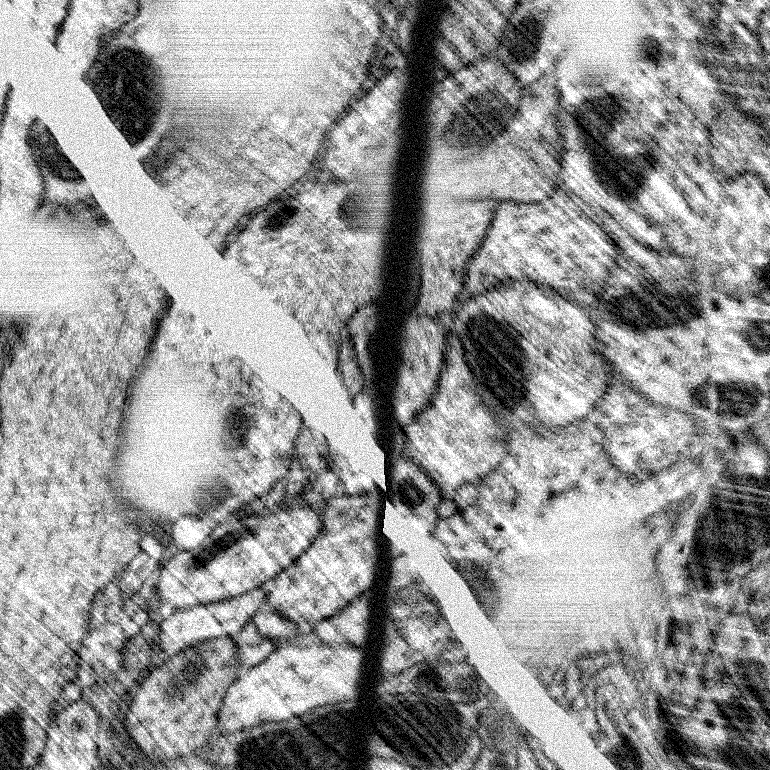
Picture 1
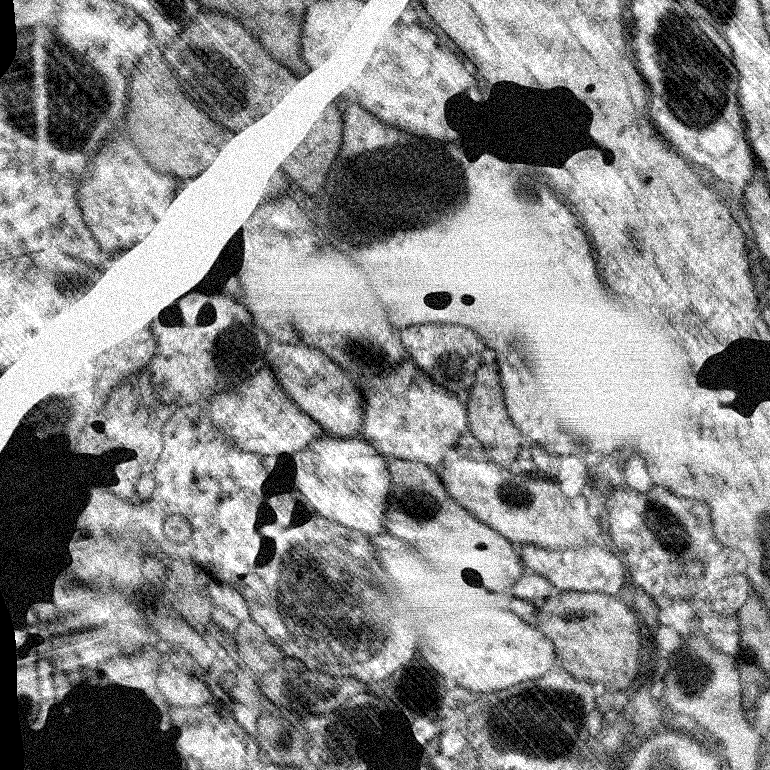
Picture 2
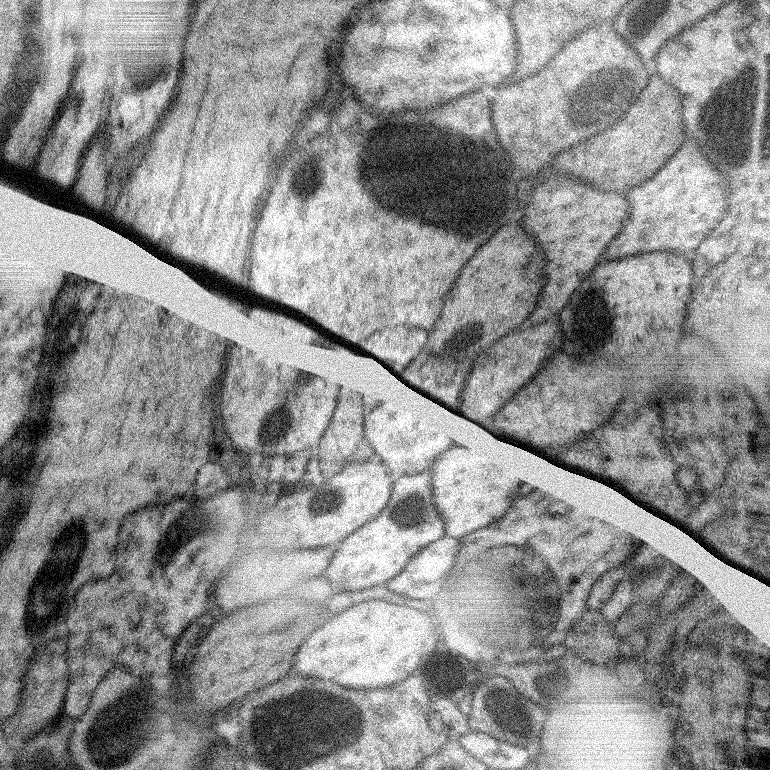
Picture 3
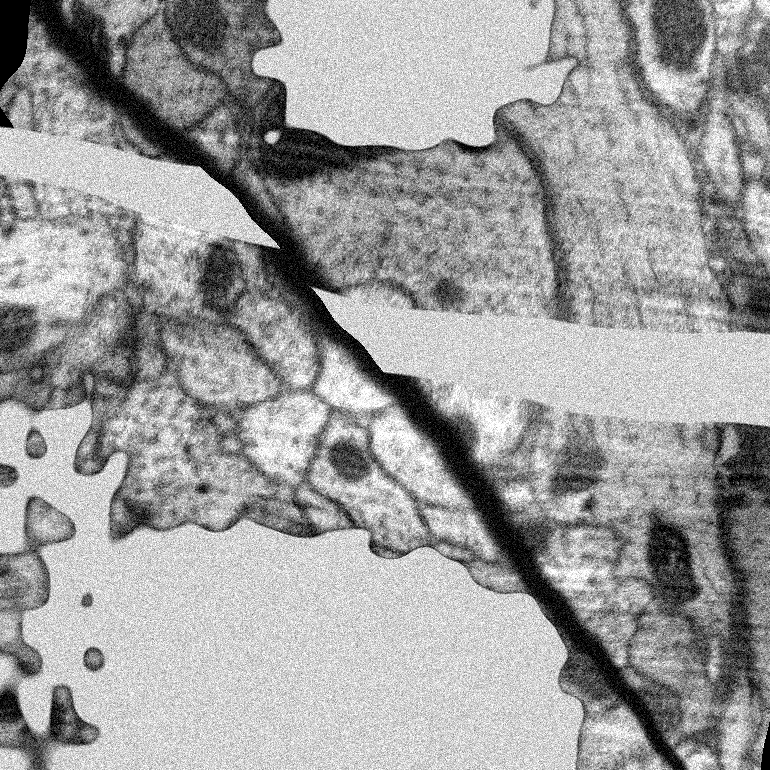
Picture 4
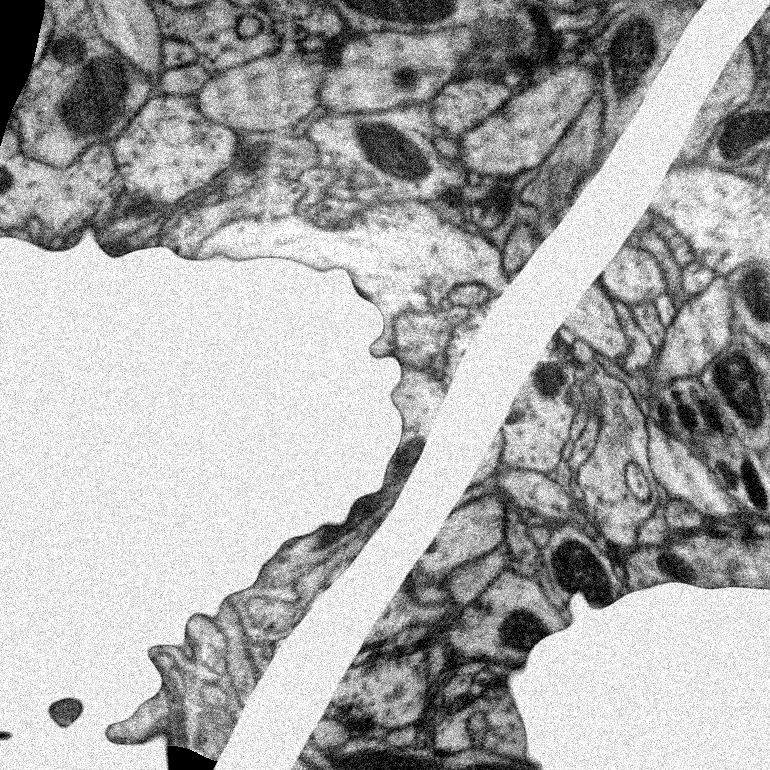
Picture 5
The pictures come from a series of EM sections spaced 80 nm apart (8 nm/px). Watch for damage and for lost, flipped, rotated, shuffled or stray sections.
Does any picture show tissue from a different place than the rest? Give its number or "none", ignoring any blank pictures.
5

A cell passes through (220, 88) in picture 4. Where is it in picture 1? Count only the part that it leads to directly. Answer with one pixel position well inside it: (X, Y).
(516, 169)

